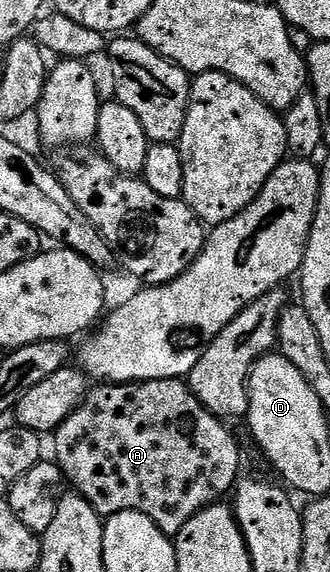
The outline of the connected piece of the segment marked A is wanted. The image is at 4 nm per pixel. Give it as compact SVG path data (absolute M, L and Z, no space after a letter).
M162 379L161 381L134 381L131 383L100 383L89 388L84 401L69 415L59 427L56 428L54 440L56 440L56 454L54 460L59 469L64 472L65 482L75 492L79 493L94 507L94 511L101 518L113 517L122 511L138 511L150 518L156 526L168 537L175 538L181 527L198 511L202 511L208 505L215 505L224 496L233 492L234 486L241 476L240 470L240 445L236 437L227 429L221 418L215 417L204 404L192 394L192 388L184 379Z

